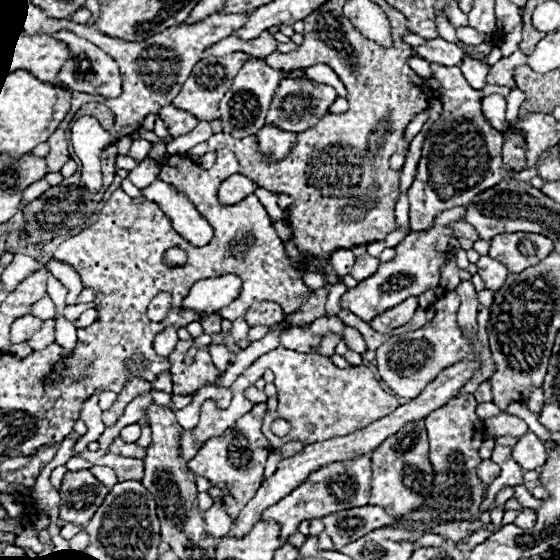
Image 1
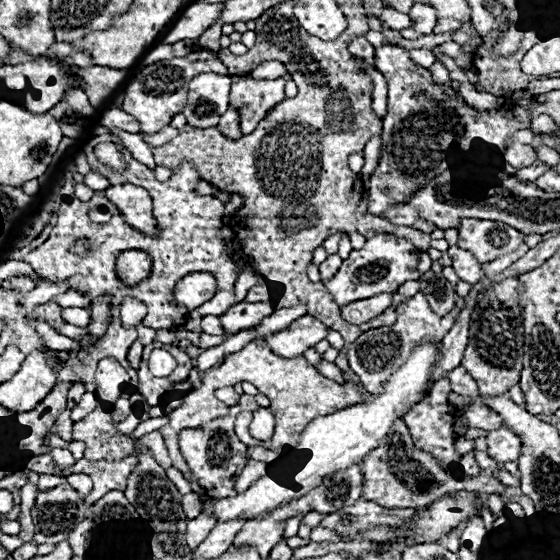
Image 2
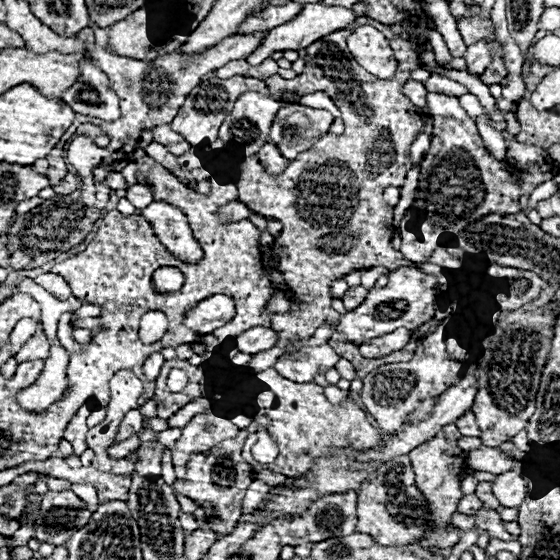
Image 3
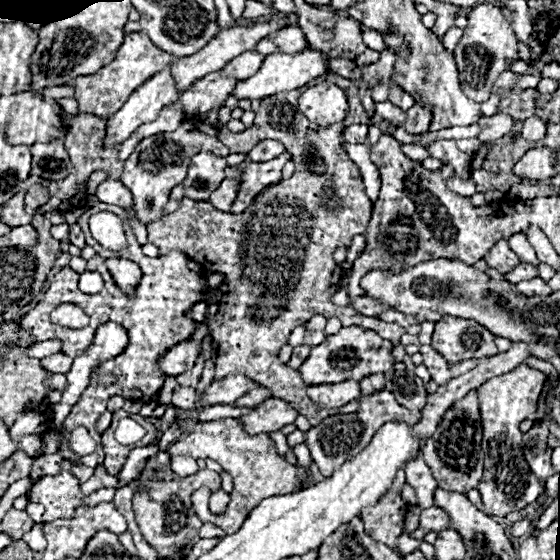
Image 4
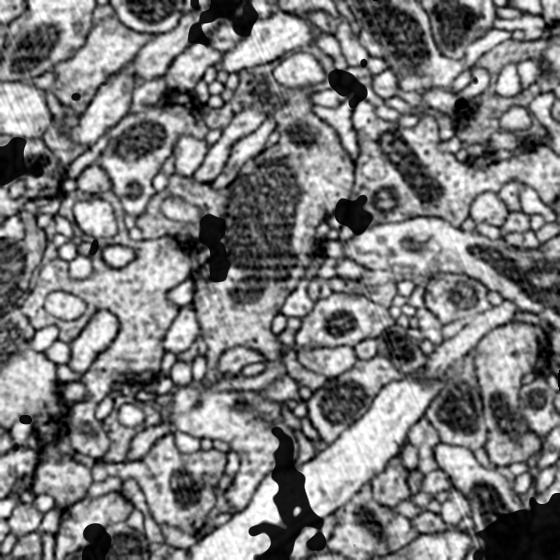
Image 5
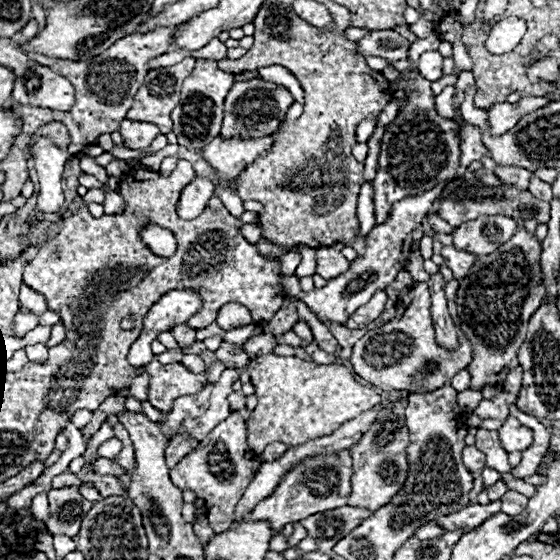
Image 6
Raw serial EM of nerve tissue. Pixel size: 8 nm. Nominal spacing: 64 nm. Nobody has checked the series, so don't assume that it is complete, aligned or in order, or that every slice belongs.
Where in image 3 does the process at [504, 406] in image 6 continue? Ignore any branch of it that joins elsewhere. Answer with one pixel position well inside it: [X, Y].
[485, 459]

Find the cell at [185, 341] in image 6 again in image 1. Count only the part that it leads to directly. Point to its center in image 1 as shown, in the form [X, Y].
[213, 325]

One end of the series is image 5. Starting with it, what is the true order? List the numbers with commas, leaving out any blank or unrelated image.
5, 4, 2, 3, 1, 6

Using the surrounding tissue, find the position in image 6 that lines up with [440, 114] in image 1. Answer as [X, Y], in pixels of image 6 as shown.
[396, 107]

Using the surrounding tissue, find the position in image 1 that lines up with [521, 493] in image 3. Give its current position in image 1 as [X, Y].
[537, 457]

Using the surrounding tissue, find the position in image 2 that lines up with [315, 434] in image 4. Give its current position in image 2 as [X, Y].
[353, 349]

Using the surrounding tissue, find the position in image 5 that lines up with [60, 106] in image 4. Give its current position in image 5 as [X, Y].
[36, 96]

